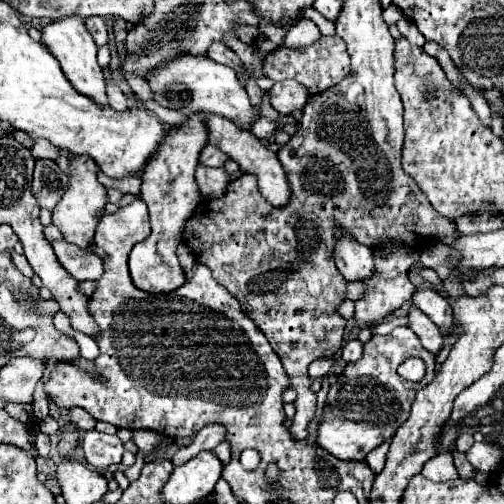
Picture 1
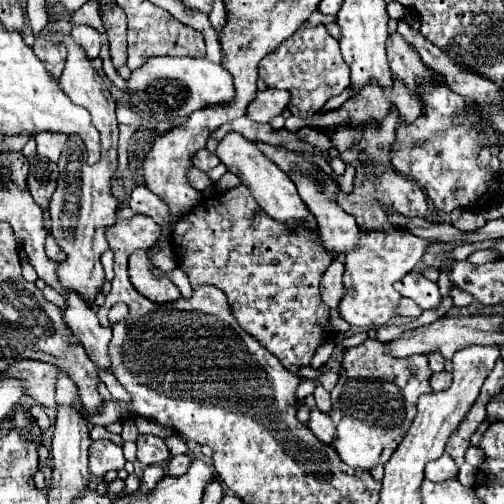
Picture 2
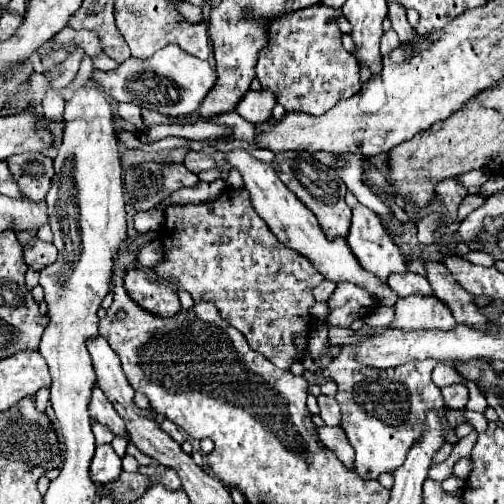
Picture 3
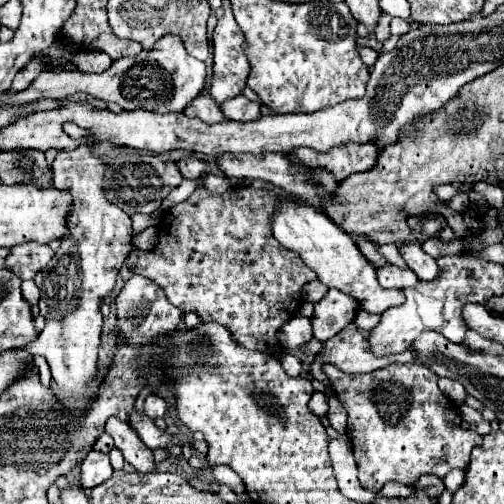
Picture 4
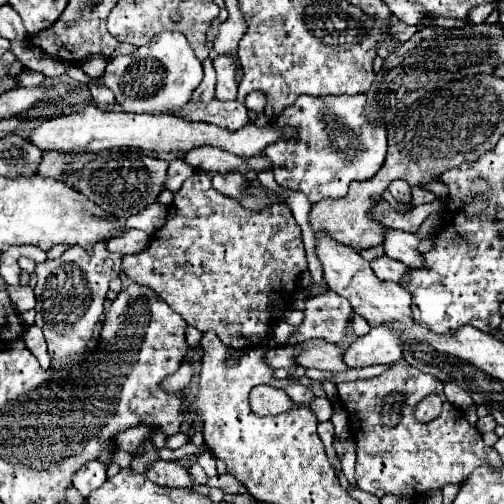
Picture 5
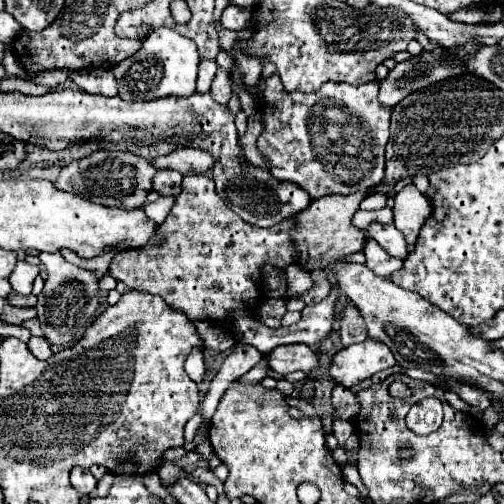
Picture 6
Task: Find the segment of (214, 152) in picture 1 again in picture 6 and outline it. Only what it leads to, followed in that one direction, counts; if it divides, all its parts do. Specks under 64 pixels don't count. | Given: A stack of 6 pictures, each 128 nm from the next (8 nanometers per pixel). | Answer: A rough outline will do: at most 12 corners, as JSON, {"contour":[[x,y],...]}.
{"contour":[[158,170],[154,190],[162,196],[178,196],[182,174]]}

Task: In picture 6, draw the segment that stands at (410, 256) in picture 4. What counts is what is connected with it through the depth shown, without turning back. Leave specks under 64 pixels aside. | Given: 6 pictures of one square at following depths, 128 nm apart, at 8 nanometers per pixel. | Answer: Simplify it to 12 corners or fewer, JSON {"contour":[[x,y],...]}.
{"contour":[[370,224],[374,238],[390,256],[406,260],[408,244],[396,226]]}

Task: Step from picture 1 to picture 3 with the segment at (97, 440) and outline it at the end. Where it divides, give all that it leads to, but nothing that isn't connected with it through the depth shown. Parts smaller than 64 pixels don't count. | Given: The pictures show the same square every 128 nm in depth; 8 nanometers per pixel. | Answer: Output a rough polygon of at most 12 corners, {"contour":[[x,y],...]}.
{"contour":[[110,444],[96,446],[92,480],[114,482],[122,474],[122,458]]}

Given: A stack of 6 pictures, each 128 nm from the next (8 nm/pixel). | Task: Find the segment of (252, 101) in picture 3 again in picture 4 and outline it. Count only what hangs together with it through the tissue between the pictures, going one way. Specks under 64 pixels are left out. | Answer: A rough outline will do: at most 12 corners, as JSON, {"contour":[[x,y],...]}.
{"contour":[[244,94],[224,102],[228,120],[248,122],[260,116],[260,102]]}

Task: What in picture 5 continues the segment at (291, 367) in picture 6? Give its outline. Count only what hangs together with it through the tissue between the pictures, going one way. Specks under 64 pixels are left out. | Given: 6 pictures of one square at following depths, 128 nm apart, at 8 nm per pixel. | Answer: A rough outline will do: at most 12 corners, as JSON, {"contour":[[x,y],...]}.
{"contour":[[326,340],[300,344],[296,362],[346,372],[344,348]]}

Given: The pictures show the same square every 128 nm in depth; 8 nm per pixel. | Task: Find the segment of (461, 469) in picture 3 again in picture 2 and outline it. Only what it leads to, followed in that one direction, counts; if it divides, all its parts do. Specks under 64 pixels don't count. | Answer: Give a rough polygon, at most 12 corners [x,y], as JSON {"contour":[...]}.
{"contour":[[479,446],[466,450],[466,462],[478,468],[485,459]]}

